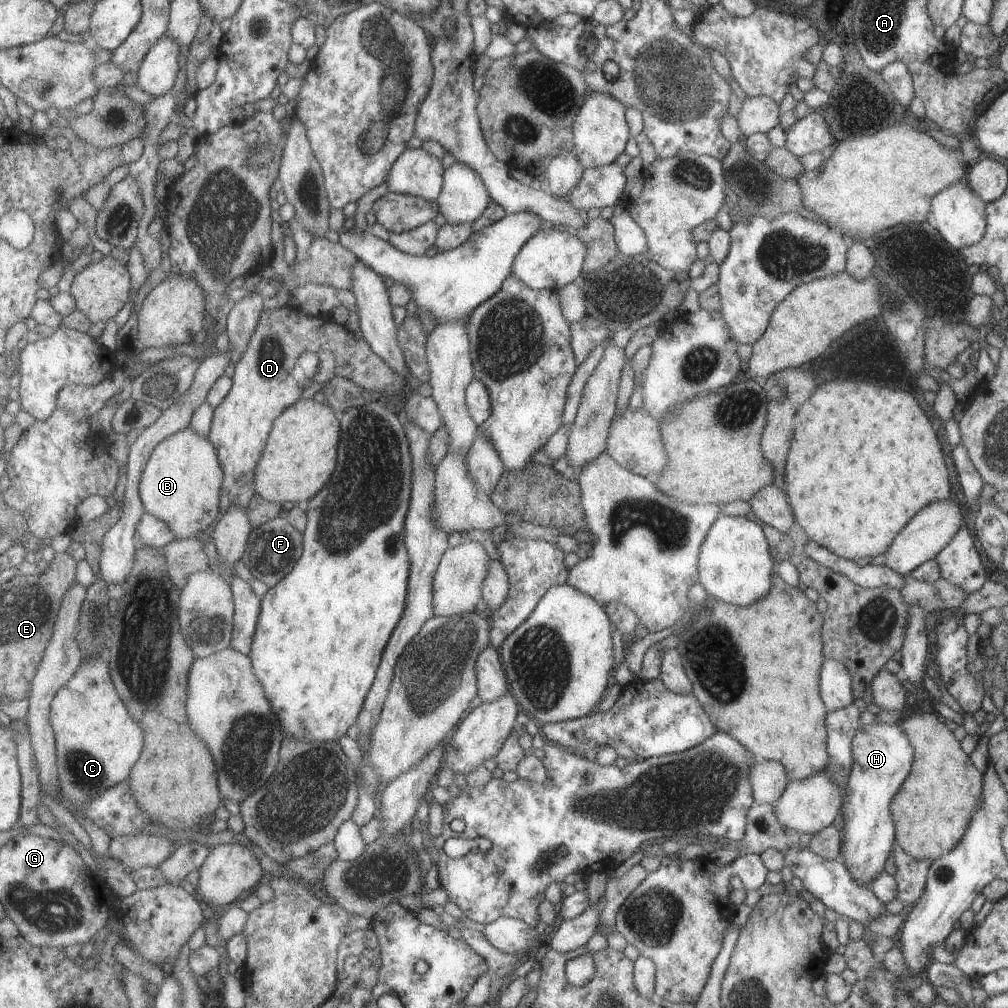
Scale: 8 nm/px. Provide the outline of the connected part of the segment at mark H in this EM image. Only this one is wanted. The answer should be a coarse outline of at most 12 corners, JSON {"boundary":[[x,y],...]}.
{"boundary":[[900,723],[862,725],[842,800],[843,864],[860,885],[896,846],[892,800],[914,748]]}

